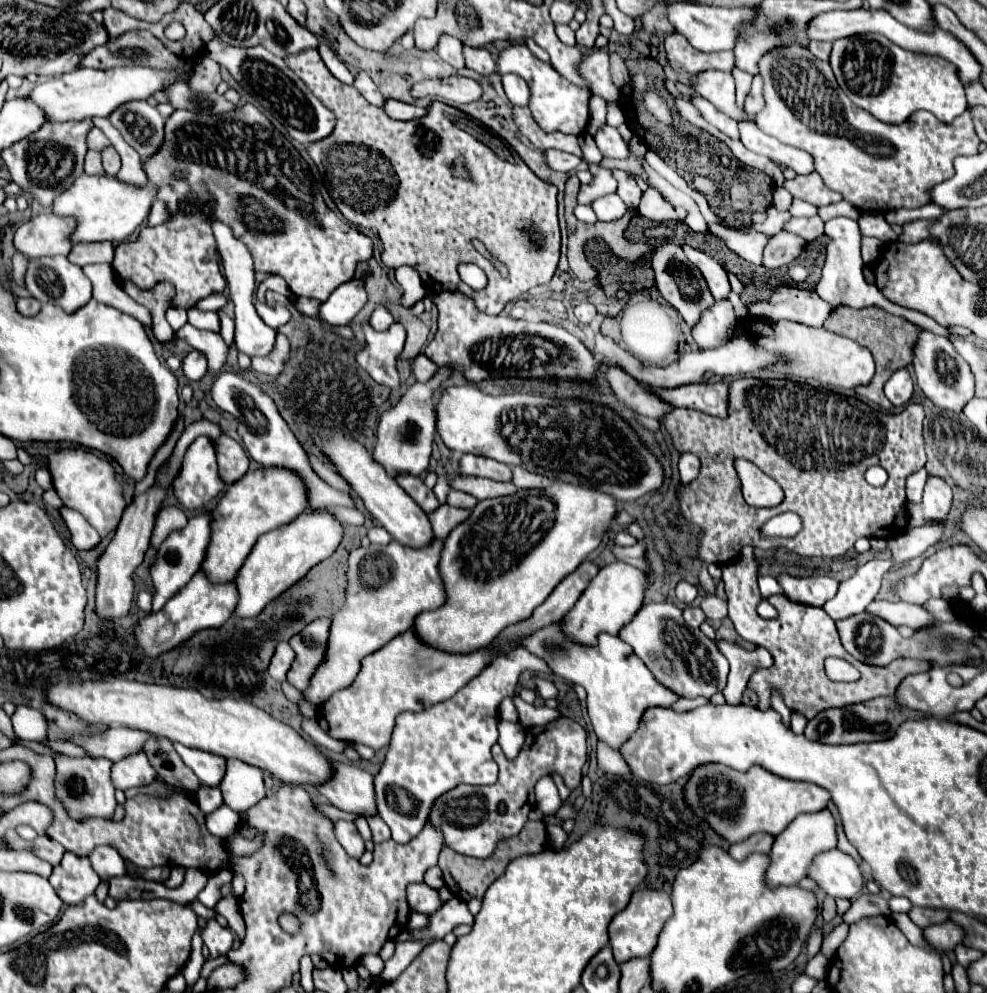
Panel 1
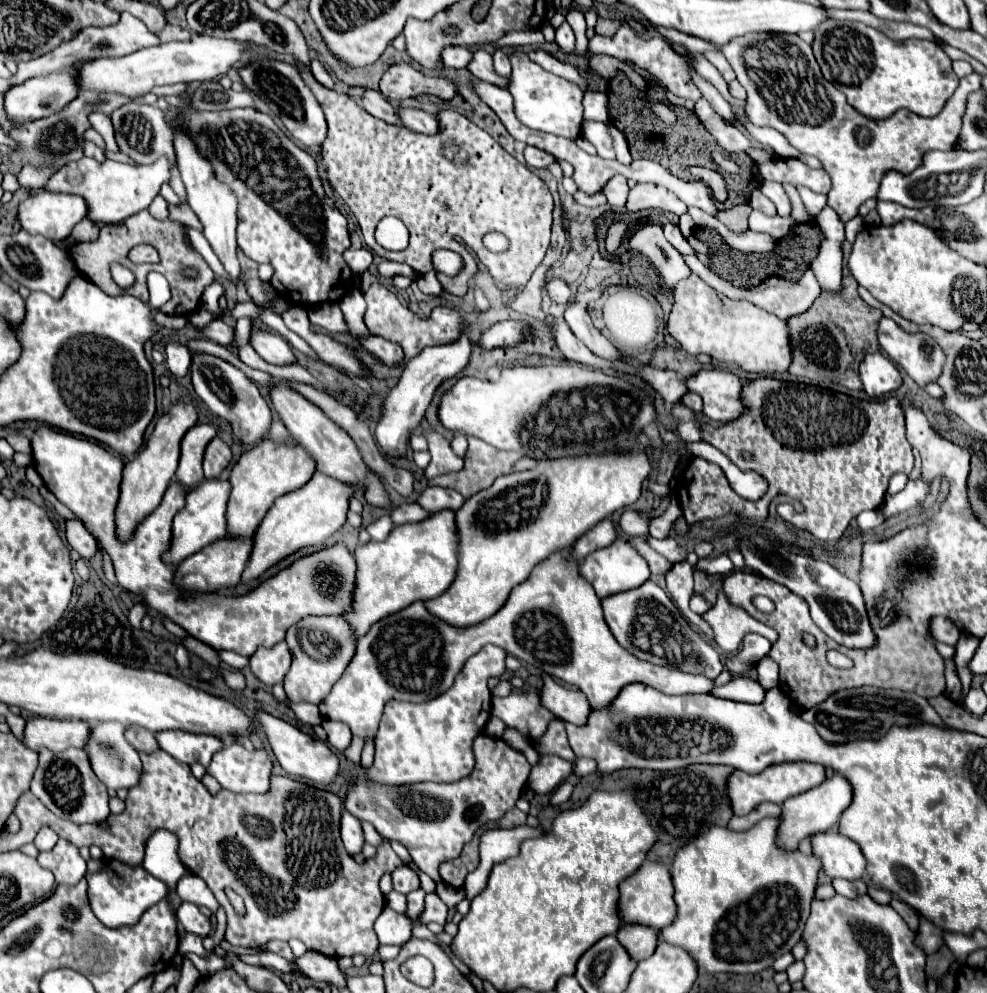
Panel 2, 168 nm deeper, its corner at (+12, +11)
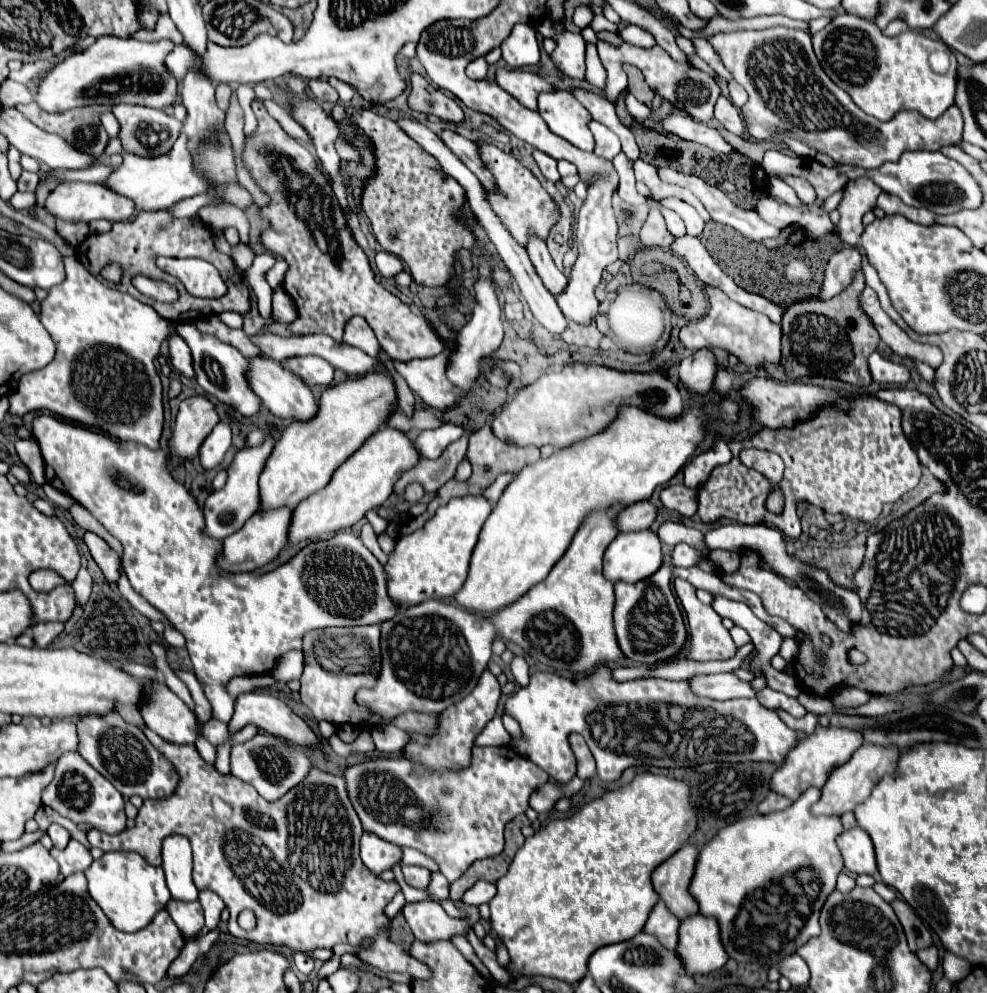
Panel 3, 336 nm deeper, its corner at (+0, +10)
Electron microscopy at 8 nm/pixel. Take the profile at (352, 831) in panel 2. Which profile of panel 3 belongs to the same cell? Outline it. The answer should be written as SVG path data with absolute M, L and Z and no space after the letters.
M364 833L360 841L360 855L364 865L374 873L380 875L384 871L390 871L394 865L400 865L402 861L402 849L382 841L380 837L372 837L372 833Z

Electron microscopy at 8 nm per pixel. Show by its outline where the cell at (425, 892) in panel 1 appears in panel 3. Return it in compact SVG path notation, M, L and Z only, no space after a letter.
M402 865L402 873L404 873L404 881L416 889L426 889L432 875L428 869L418 865Z

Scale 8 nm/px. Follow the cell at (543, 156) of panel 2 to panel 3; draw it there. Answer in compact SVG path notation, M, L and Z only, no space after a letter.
M534 151L534 159L536 159L542 175L544 175L548 181L556 183L556 181L560 179L560 173L558 173L558 169L556 169L556 159L544 155L542 151Z

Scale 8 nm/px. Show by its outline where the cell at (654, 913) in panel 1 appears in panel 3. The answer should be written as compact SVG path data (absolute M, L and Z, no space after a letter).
M686 843L652 873L654 889L660 893L668 909L672 909L672 913L676 913L680 919L698 913L698 901L688 893L698 853L700 849L696 845Z

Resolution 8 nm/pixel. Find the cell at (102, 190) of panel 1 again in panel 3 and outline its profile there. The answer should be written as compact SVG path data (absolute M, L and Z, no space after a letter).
M184 133L176 139L170 153L164 153L160 157L140 157L126 153L124 163L104 183L108 183L108 187L114 189L116 193L136 201L138 211L166 209L182 199L200 195L210 187L210 181L204 175L200 175L194 167L194 157L192 151L188 149L188 137Z

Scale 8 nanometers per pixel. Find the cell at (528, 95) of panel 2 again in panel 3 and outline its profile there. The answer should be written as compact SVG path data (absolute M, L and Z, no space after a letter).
M558 89L556 93L542 93L538 97L538 109L552 133L582 151L594 151L594 137L588 129L592 117L568 91Z

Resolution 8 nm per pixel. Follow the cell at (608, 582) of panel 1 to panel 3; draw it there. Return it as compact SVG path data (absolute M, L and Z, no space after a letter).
M650 529L620 533L604 553L604 575L610 581L636 583L662 565L662 543Z

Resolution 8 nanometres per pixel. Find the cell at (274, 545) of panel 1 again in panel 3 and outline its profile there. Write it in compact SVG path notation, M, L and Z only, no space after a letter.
M384 427L376 431L344 465L340 465L330 483L304 499L292 515L290 525L290 545L304 539L320 539L326 533L336 533L340 529L348 529L358 523L370 509L380 507L390 495L394 483L400 475L418 465L422 455L416 451L414 441L410 441L402 431Z

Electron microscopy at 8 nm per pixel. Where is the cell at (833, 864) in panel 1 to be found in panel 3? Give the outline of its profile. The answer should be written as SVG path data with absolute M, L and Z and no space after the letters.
M854 827L850 831L844 831L840 837L836 837L836 845L844 857L844 865L852 873L868 873L872 875L876 871L876 857L870 835Z

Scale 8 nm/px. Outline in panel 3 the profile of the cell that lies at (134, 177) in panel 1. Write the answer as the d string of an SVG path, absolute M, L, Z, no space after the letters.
M100 113L100 123L104 125L104 129L106 129L106 133L108 133L110 137L116 137L116 135L118 135L120 125L118 125L116 117L112 117L112 113Z

